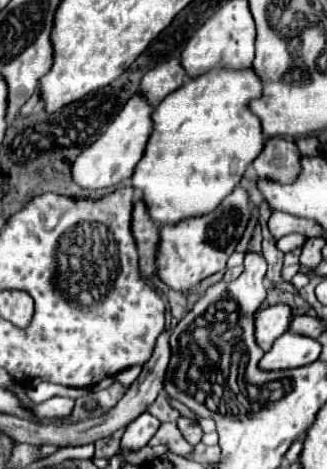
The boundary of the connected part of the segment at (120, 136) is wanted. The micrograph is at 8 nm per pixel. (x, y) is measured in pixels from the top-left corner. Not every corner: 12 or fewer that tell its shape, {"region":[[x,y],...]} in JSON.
{"region":[[141,92],[105,134],[79,154],[83,188],[131,178],[153,132],[155,108]]}

